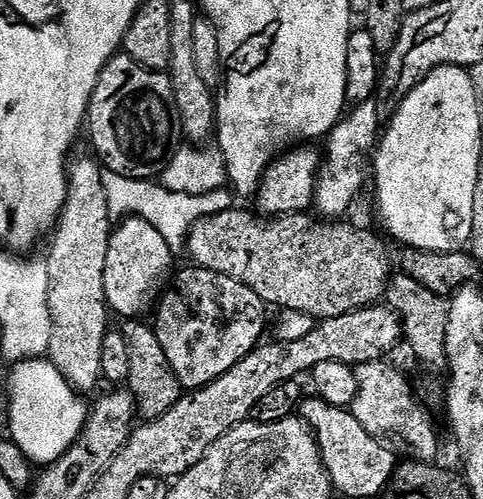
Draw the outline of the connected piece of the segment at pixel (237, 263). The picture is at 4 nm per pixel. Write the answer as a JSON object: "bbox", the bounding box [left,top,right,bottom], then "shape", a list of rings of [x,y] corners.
{"bbox":[186,207,392,321],"shape":[[[233,207],[230,210],[224,210],[222,213],[204,216],[197,221],[195,225],[192,226],[191,232],[188,235],[186,253],[192,257],[191,262],[195,266],[210,269],[212,272],[222,273],[224,276],[228,276],[232,280],[236,280],[240,284],[246,285],[247,288],[254,290],[254,293],[257,293],[259,299],[267,306],[272,307],[272,305],[274,305],[278,307],[277,309],[288,309],[306,313],[306,315],[310,315],[317,321],[323,321],[330,317],[344,316],[346,313],[360,307],[377,304],[385,296],[385,288],[389,284],[392,275],[392,270],[390,271],[390,261],[382,247],[381,241],[372,232],[352,223],[344,223],[348,221],[342,219],[320,221],[324,223],[308,225],[304,218],[306,217],[303,212],[292,212],[288,215],[273,216],[266,220],[255,212],[252,214],[239,209],[239,207]]]}

